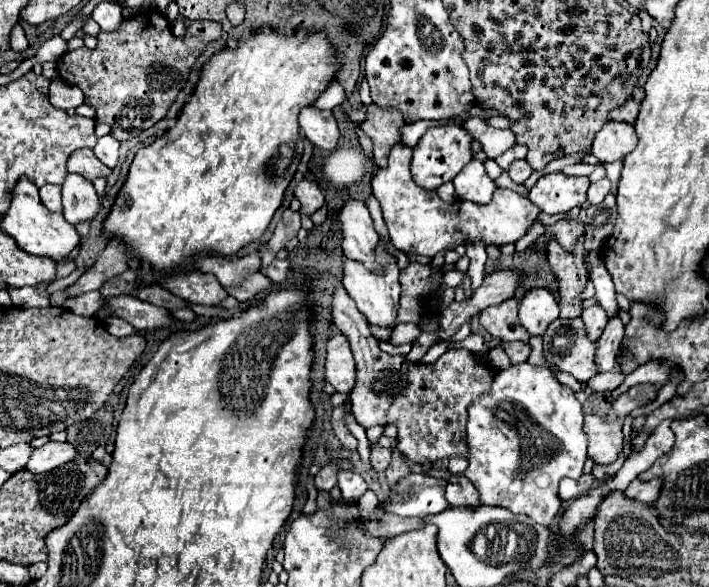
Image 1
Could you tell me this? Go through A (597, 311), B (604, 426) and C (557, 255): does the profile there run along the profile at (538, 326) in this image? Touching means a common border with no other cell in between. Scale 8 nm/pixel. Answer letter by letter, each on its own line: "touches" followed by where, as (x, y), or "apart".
A: apart
B: apart
C: touches (558, 304)

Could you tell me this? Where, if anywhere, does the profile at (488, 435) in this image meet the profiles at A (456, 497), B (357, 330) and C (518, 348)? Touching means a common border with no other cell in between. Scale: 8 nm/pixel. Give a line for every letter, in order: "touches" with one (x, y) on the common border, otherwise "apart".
A: touches (473, 486)
B: touches (467, 414)
C: touches (518, 362)

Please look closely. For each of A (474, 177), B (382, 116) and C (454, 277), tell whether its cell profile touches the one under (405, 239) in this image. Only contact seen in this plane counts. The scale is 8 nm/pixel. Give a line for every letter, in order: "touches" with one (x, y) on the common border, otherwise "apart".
A: touches (478, 202)
B: touches (388, 156)
C: apart

